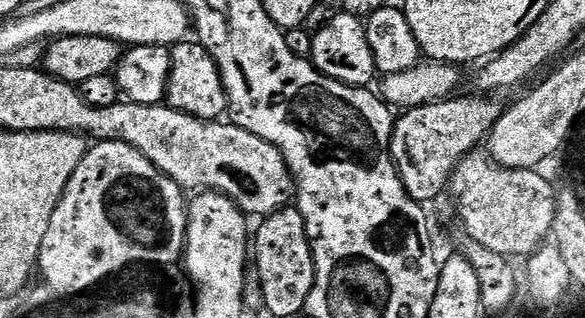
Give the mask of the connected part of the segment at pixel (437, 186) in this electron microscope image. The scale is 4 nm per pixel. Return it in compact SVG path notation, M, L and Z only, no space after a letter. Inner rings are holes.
M458 96L405 110L395 120L390 155L394 158L406 193L413 201L427 203L436 200L442 192L446 193L454 169L465 156L477 150L489 138L492 127L502 118L504 105L498 102L497 96Z

